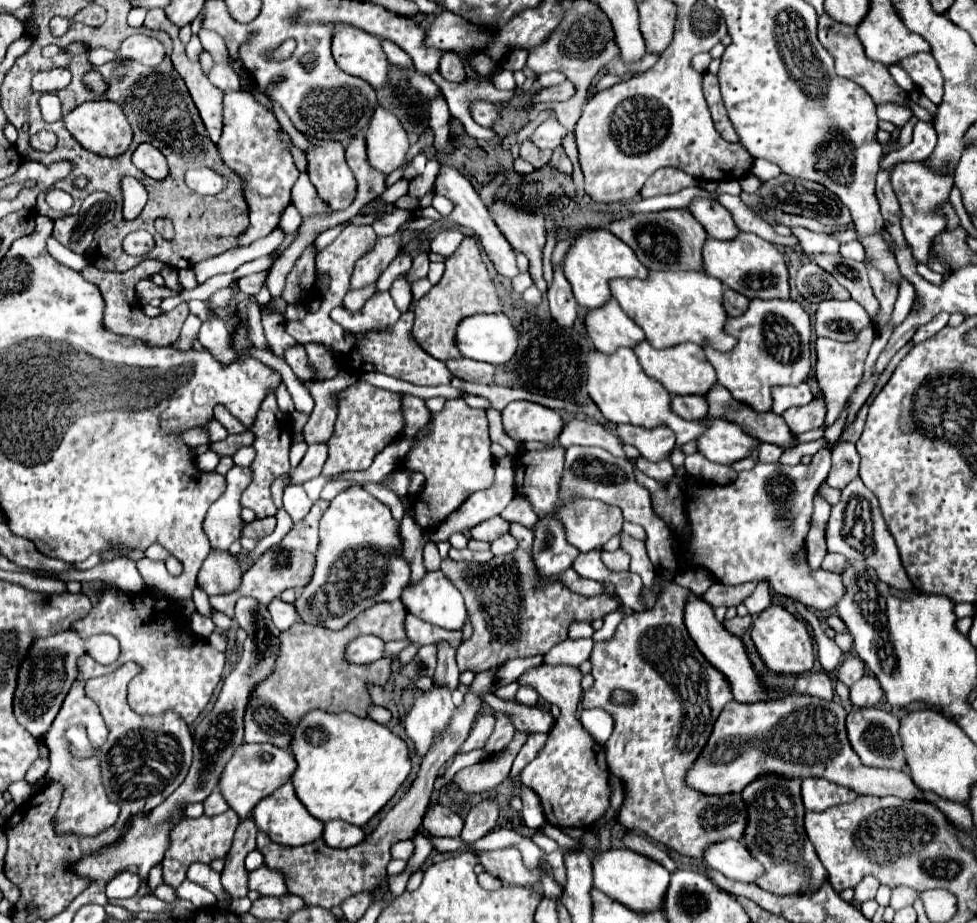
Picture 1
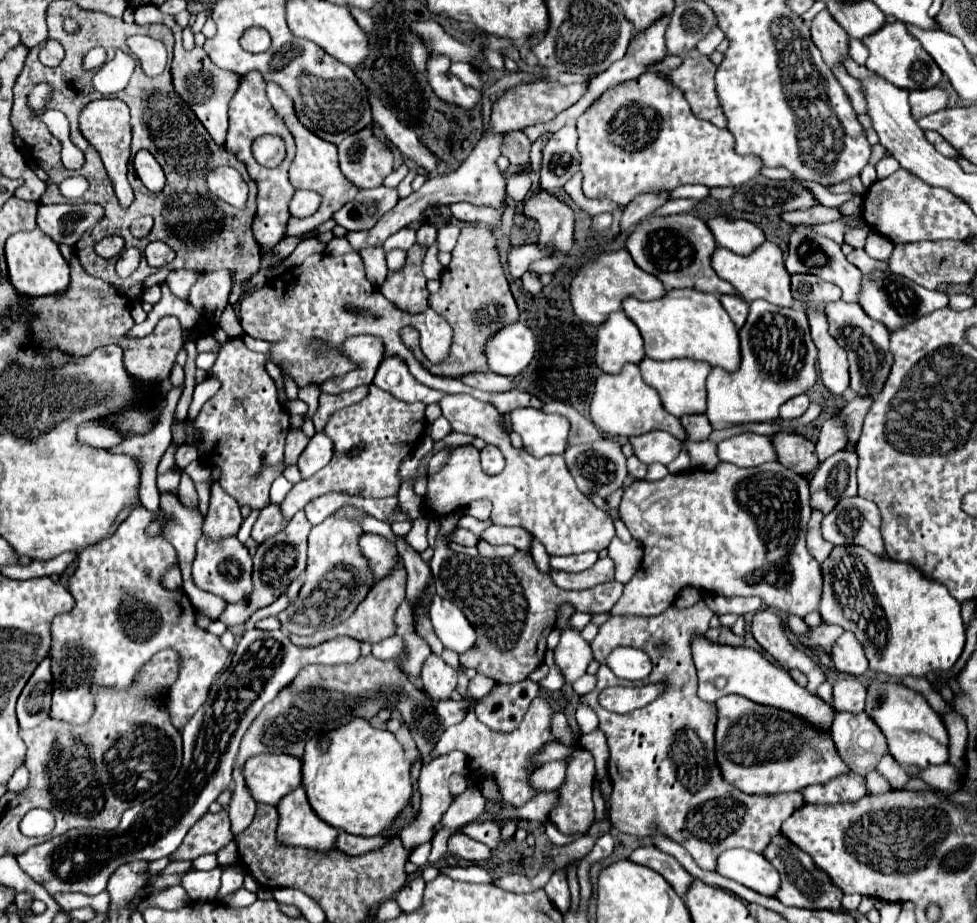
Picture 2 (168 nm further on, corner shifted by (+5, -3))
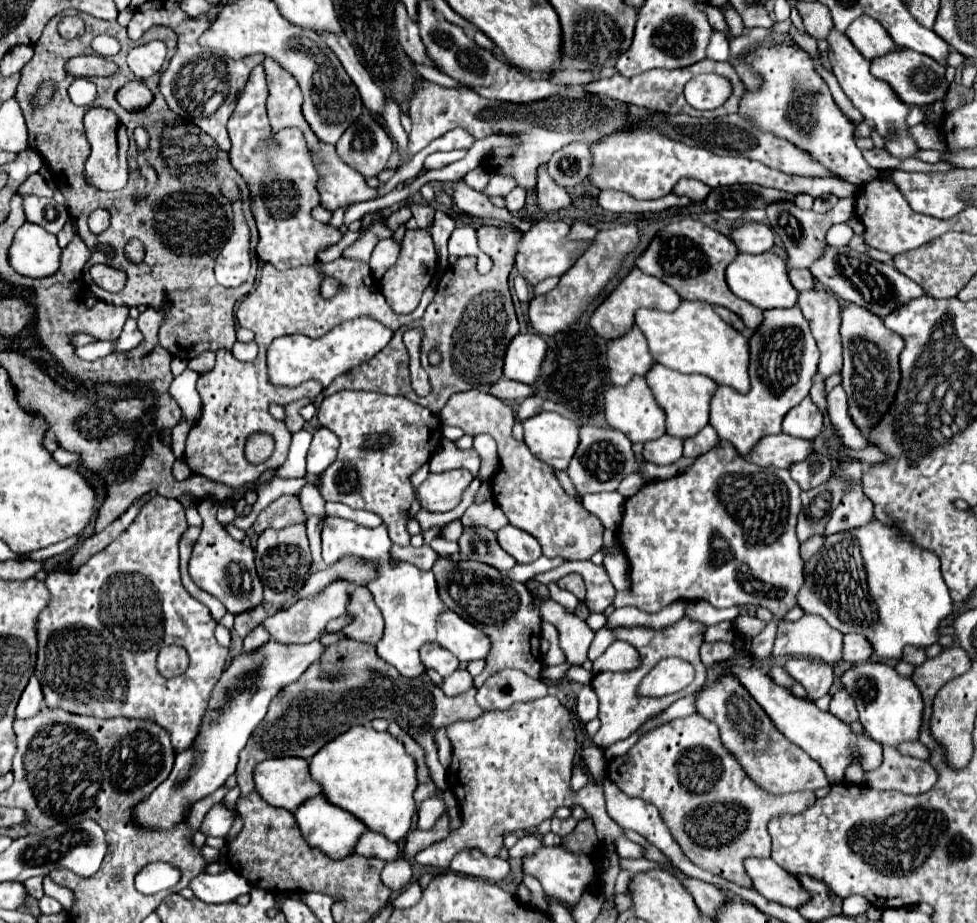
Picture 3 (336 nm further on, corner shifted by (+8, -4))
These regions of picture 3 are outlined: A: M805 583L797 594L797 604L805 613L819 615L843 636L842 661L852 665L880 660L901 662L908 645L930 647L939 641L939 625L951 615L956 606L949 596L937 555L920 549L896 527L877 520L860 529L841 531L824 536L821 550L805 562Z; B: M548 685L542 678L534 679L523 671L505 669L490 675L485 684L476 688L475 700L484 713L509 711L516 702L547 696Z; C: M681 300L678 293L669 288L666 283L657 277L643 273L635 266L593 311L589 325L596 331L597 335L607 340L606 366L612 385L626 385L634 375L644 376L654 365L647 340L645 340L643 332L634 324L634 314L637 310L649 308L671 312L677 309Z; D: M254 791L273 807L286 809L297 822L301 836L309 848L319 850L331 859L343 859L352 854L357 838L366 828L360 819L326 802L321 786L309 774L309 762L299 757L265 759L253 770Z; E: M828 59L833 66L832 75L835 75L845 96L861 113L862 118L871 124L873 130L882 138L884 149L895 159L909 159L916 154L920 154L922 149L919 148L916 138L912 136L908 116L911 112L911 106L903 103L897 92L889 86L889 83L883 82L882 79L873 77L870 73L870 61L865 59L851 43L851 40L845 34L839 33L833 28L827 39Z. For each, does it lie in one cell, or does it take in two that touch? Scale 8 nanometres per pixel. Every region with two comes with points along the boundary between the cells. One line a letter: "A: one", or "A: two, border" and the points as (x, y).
A: two, border (844, 634), (849, 632), (858, 633), (869, 644), (873, 658)
B: one
C: two, border (633, 323), (624, 333), (607, 341)
D: two, border (321, 794), (310, 796), (291, 813)
E: one

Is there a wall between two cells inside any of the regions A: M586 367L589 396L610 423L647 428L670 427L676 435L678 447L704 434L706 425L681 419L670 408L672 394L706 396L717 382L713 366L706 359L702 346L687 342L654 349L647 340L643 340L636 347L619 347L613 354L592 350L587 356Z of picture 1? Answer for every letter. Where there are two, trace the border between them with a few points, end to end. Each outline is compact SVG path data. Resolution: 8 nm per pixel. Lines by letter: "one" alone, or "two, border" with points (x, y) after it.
A: two, border (632, 347), (632, 351), (642, 370), (652, 380), (658, 381), (671, 394)

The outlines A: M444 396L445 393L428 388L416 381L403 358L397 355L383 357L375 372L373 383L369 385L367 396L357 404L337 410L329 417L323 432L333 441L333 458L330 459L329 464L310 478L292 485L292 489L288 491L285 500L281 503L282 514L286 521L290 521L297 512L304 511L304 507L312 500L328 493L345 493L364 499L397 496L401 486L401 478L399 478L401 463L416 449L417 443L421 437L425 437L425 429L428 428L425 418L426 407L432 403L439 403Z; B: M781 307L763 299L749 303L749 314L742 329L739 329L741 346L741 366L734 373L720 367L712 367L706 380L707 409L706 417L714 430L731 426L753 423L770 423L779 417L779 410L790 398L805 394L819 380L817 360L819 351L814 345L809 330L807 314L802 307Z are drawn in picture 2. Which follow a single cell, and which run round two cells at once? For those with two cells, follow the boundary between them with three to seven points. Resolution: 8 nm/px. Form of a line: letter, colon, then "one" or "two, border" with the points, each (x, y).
A: two, border (372, 383), (402, 400), (419, 400), (423, 401), (426, 405)
B: one

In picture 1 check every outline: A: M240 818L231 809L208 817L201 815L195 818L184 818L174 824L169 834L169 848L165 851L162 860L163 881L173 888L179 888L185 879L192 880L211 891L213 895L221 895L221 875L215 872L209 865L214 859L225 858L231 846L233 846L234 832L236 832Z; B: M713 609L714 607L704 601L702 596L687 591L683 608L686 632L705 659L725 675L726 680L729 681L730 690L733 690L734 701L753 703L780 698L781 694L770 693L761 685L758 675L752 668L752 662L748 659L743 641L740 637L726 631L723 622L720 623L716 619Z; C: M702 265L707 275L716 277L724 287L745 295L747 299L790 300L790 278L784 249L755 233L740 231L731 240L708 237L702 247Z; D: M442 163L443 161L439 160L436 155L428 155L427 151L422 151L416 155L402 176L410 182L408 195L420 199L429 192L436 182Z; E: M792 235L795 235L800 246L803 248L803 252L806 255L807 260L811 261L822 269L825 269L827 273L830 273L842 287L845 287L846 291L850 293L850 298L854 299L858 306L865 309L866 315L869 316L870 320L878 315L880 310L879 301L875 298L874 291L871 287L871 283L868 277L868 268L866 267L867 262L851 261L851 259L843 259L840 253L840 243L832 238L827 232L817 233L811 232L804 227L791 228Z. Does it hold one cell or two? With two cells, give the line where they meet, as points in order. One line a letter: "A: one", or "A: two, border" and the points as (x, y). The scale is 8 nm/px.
A: two, border (208, 865), (203, 862), (193, 862), (186, 871), (187, 878)
B: one
C: one
D: two, border (428, 155), (422, 173), (409, 181)
E: two, border (838, 253), (812, 253), (806, 257)

